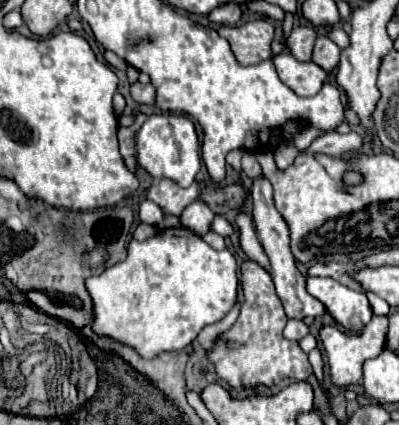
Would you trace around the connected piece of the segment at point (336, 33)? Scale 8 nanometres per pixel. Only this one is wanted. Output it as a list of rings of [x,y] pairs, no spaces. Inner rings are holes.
[[[339,26],[331,28],[329,38],[331,38],[339,48],[347,48],[347,46],[349,46],[349,34],[347,34],[343,28],[339,28]]]

